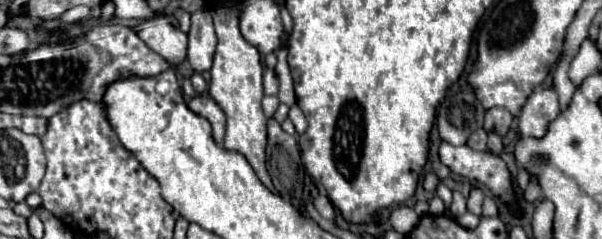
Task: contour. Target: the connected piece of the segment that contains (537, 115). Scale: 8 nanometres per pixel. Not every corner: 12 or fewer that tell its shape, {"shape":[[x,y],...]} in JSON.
{"shape":[[537,88],[521,116],[521,136],[543,138],[561,114],[551,88]]}

